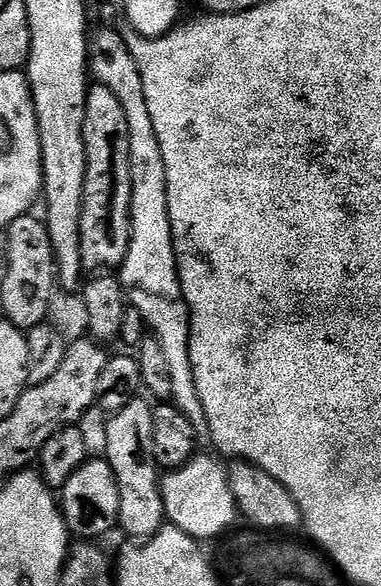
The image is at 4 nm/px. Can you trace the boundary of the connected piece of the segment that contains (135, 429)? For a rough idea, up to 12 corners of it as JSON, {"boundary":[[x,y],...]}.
{"boundary":[[153,405],[106,418],[105,460],[131,539],[164,528]]}

